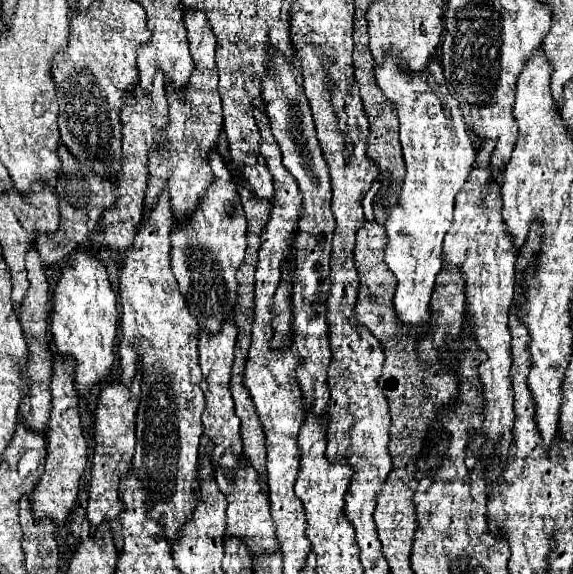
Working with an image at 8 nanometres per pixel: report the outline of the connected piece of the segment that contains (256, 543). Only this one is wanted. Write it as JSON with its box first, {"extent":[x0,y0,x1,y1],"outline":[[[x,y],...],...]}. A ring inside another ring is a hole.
{"extent":[216,450,278,558],"outline":[[[226,450],[218,462],[218,468],[216,468],[216,482],[228,498],[228,508],[226,508],[228,528],[226,528],[226,532],[236,536],[236,538],[242,538],[248,544],[254,558],[262,552],[278,550],[276,534],[274,534],[276,526],[272,522],[270,504],[268,504],[268,488],[260,486],[260,476],[252,468],[252,464],[244,456],[236,456],[232,450]],[[224,470],[228,470],[232,474],[230,480],[224,474]]]}

